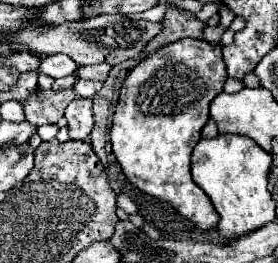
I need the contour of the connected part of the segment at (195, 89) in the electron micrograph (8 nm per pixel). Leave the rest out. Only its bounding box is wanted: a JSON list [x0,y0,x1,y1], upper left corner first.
[109,38,227,230]

